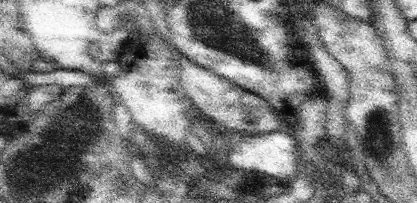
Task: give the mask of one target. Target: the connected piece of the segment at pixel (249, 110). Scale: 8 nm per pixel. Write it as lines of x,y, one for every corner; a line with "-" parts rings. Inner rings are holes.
169,50
174,54
177,62
182,66
181,84
184,91
191,97
206,119
212,119
220,131
246,131
247,136
264,135
281,129
282,118
270,107
263,97
242,89
210,69
200,67
190,61
180,50

